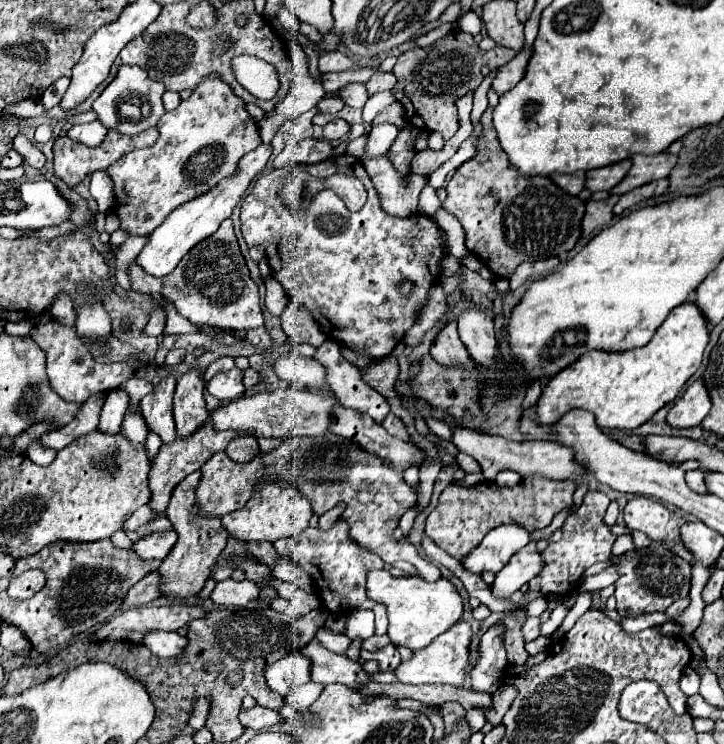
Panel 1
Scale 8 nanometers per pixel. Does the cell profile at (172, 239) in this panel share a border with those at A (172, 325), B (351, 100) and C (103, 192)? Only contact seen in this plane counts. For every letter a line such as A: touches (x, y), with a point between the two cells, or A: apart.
A: apart
B: apart
C: apart

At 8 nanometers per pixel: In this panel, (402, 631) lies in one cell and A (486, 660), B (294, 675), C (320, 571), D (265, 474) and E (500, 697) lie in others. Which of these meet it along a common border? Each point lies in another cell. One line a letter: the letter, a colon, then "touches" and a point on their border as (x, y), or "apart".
A: apart
B: apart
C: touches (375, 600)
D: touches (428, 580)
E: apart

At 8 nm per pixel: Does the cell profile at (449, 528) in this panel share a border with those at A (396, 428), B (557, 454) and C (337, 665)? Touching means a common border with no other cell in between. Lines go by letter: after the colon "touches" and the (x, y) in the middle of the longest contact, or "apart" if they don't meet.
A: apart
B: touches (547, 478)
C: apart

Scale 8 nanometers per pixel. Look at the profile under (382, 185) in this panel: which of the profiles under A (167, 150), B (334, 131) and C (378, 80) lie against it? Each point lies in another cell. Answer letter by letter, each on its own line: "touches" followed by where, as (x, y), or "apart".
A: apart
B: apart
C: apart

